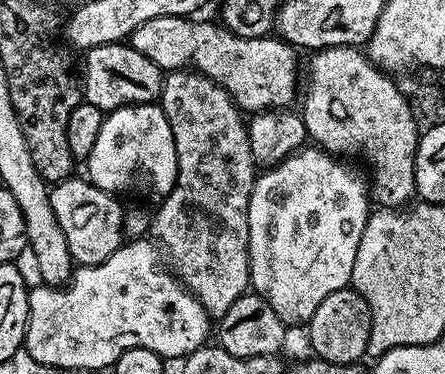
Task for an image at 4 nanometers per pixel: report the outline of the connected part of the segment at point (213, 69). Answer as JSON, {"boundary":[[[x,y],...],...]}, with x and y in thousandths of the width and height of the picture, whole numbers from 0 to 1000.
{"boundary":[[[418,43],[335,48],[335,59],[317,59],[294,86],[290,115],[369,195],[436,187],[467,203],[508,241],[548,302],[654,289],[661,267],[665,275],[676,235],[676,160],[672,171],[674,142],[656,120],[609,91],[587,102],[542,102],[526,96],[499,61],[472,64],[447,51]]]}

